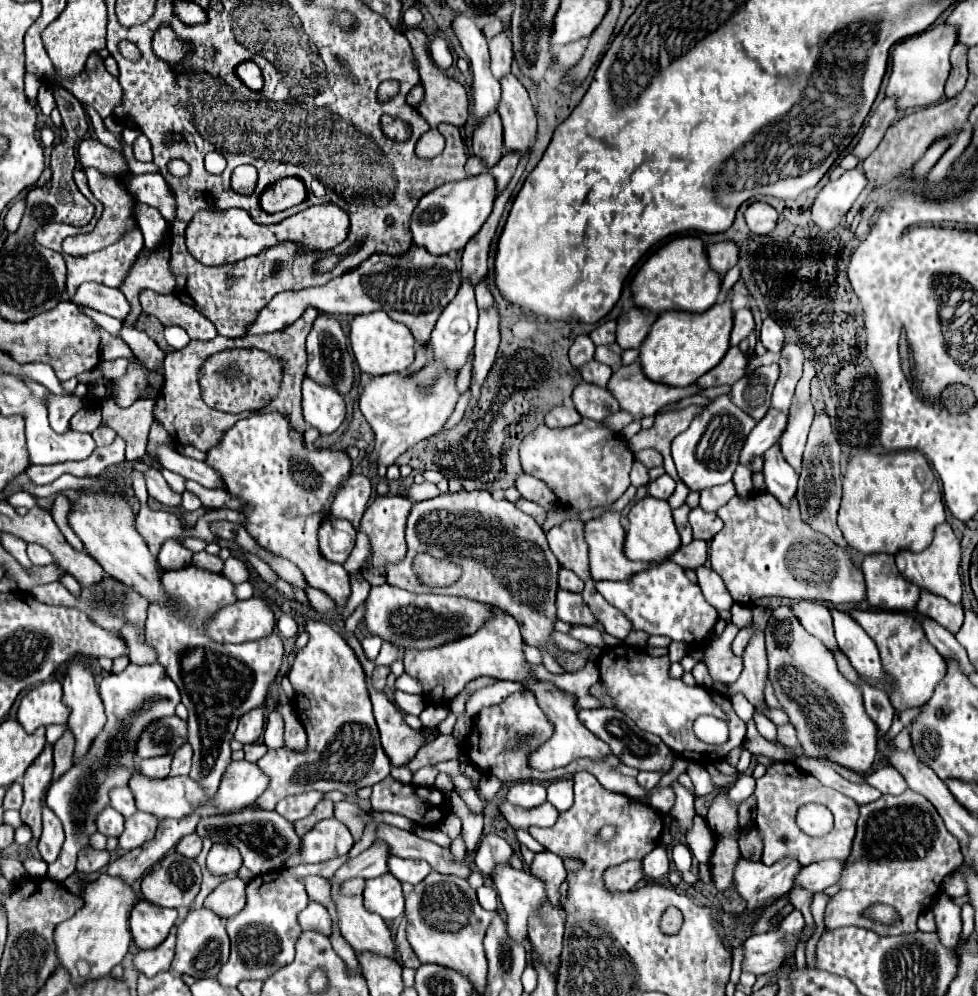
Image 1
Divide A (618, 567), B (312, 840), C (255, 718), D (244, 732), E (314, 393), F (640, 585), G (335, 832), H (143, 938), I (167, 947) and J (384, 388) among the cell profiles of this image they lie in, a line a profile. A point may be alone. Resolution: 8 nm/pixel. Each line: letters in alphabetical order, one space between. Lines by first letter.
A
B G
C D
E
F
H
I
J

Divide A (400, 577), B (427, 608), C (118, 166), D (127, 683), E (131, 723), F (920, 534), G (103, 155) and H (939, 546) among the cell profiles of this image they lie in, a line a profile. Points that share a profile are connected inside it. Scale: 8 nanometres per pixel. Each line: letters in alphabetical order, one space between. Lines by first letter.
A
B
C G
D E
F
H

